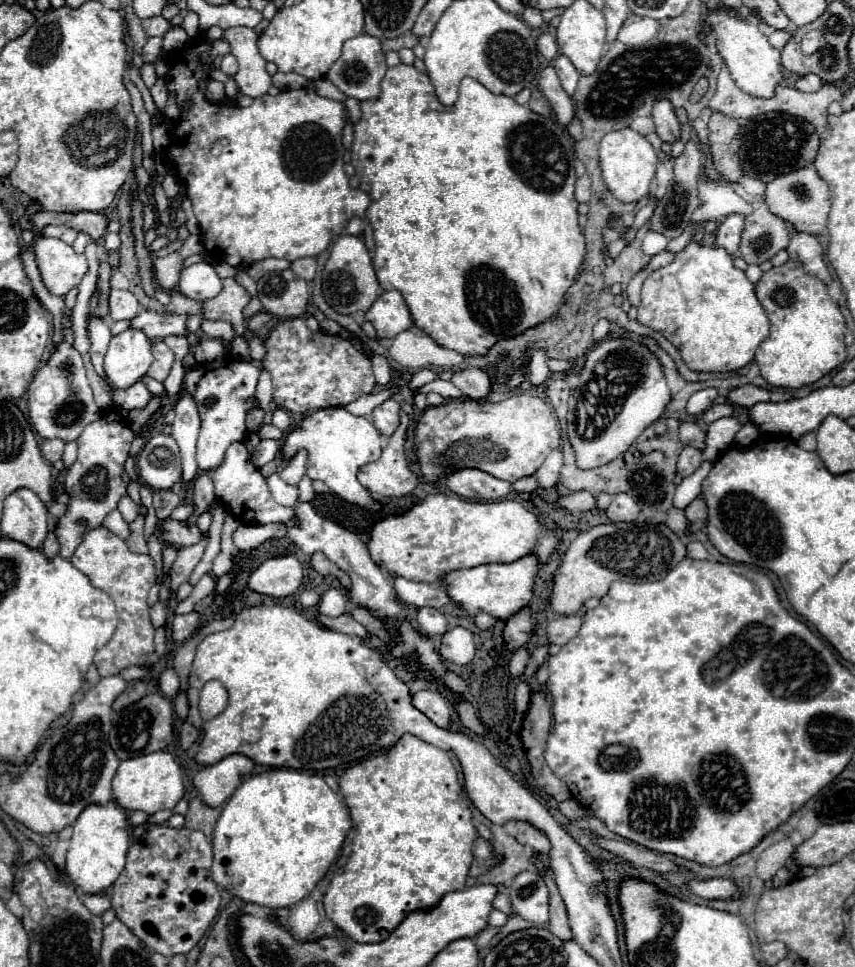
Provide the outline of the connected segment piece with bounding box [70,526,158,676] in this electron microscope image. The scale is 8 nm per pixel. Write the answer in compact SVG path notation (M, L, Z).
M102 526L102 528L90 530L84 536L84 542L76 548L70 562L78 570L82 570L82 574L86 574L86 578L90 578L94 586L98 586L100 590L106 590L106 594L112 596L118 608L118 618L120 618L118 628L112 640L106 646L102 646L94 656L94 664L98 666L100 676L112 676L126 666L136 666L142 662L156 664L158 656L154 652L154 628L150 624L148 604L146 604L148 590L156 580L154 560L150 556L130 552L124 540L120 540L108 528Z

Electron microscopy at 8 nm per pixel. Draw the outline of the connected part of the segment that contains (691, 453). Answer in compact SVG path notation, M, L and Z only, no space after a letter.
M686 446L686 448L680 452L680 458L678 458L678 472L680 472L682 476L690 476L690 474L698 468L700 456L702 456L700 450Z

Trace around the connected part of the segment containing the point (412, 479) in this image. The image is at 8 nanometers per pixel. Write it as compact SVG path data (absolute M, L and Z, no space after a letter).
M400 412L400 424L396 432L388 438L380 458L358 470L358 482L372 494L386 498L398 498L412 492L418 484L416 474L410 472L404 456L404 438L410 416Z

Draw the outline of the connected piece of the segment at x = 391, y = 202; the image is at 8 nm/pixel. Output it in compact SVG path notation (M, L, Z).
M398 64L394 68L388 68L382 80L380 96L362 102L362 118L354 126L352 166L356 168L360 188L370 196L366 218L374 228L374 270L378 282L384 290L402 292L414 324L430 334L430 338L434 338L434 342L438 342L440 346L446 346L462 356L484 356L496 342L518 336L522 334L522 330L538 326L538 322L546 322L546 318L550 318L550 314L554 314L554 310L558 310L558 306L566 302L566 290L574 284L574 278L580 274L584 264L586 238L578 224L578 200L574 200L574 152L566 126L562 126L556 118L544 118L540 114L534 114L510 96L496 96L474 78L464 78L460 82L460 96L454 106L442 106L436 100L436 94L432 92L432 82L426 74L418 72L414 66Z

